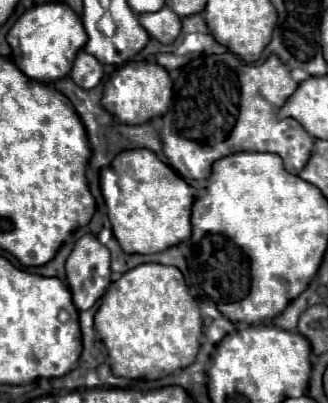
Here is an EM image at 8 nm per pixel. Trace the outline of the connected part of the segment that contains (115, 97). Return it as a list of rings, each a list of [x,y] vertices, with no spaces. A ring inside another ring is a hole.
[[[128,62],[124,64],[106,84],[102,106],[122,124],[144,124],[156,116],[162,116],[172,100],[172,80],[168,72],[150,62]]]

